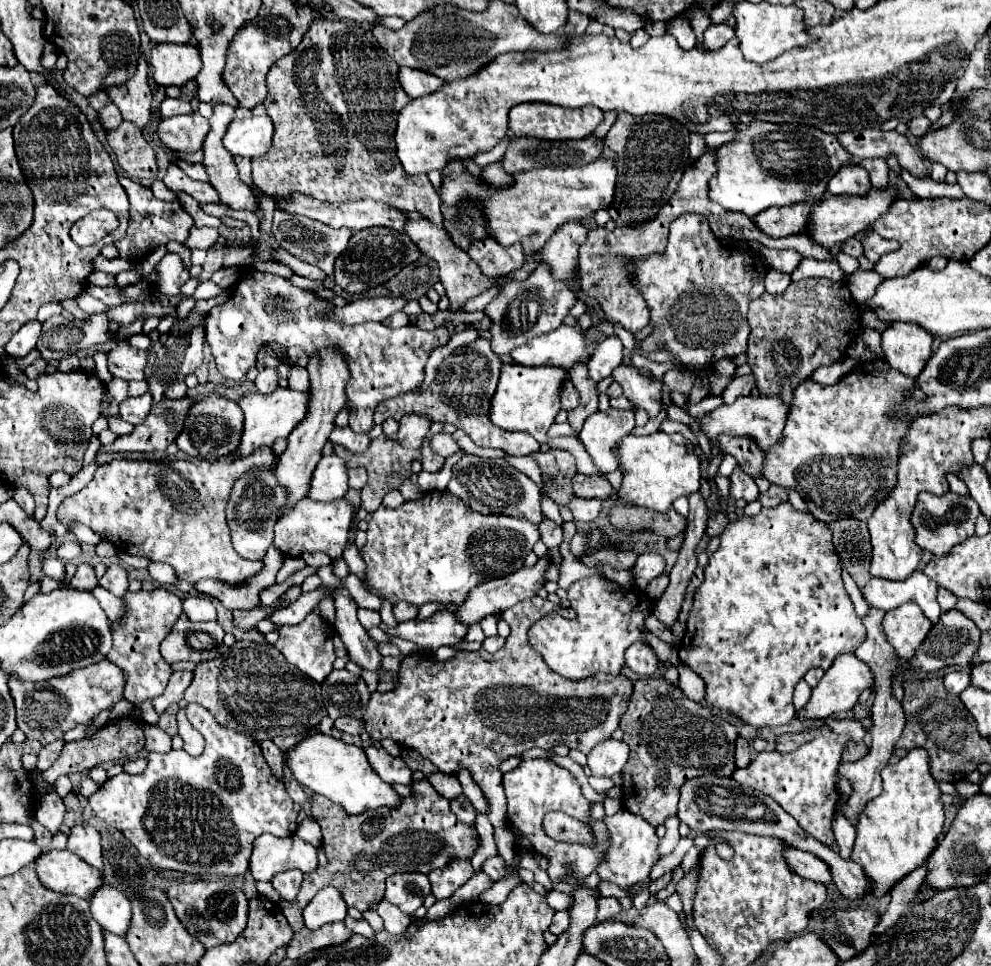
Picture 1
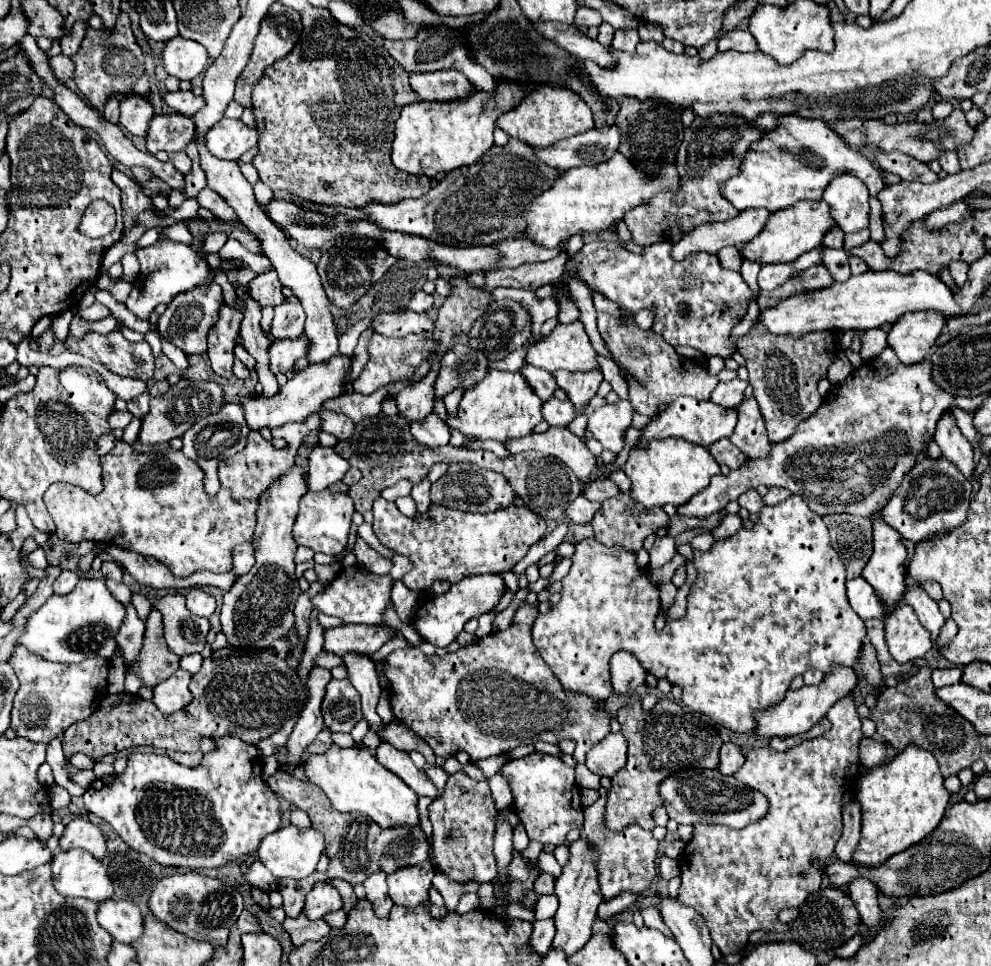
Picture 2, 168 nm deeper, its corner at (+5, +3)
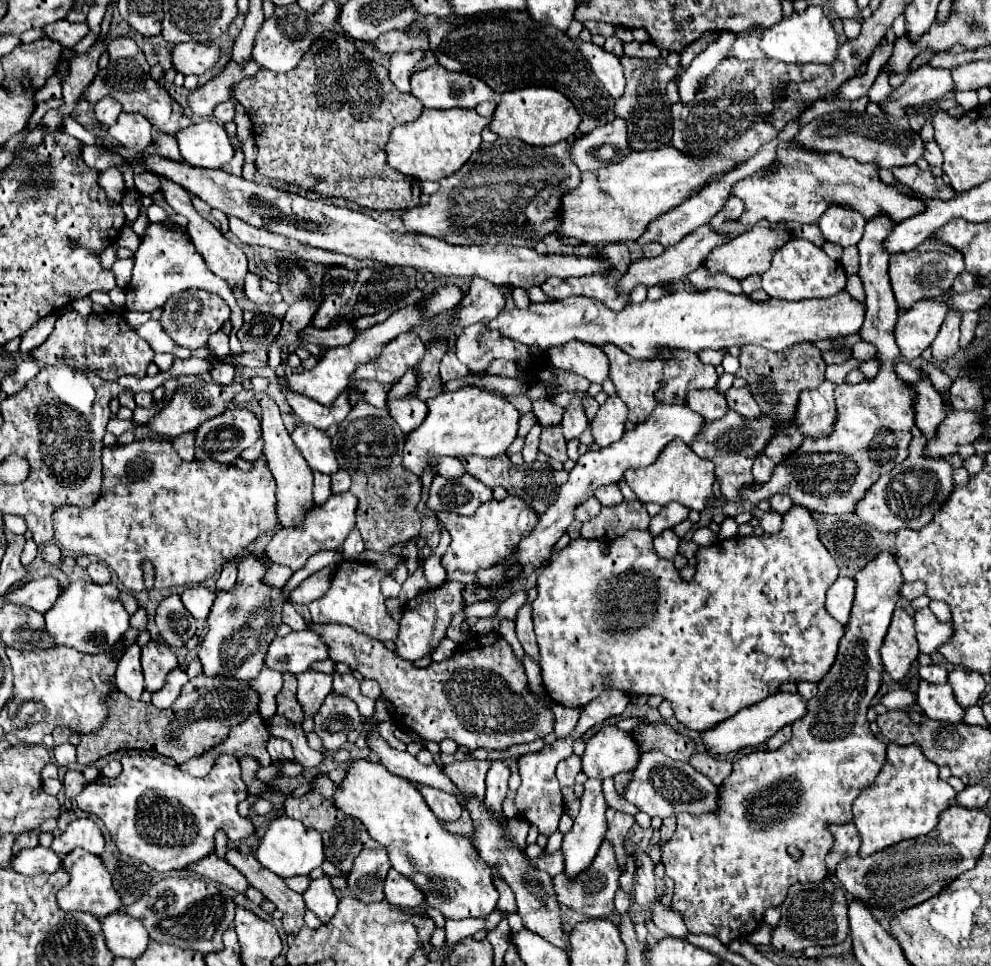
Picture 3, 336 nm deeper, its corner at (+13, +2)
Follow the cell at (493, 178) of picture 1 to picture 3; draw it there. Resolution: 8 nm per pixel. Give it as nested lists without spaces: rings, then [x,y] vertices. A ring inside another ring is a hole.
[[[514,138],[482,142],[456,176],[452,174],[440,182],[440,190],[428,204],[404,210],[404,224],[412,232],[428,234],[456,246],[530,246],[556,232],[556,224],[560,224],[556,220],[560,198],[580,184],[580,170],[572,164],[568,148],[568,142],[530,146]],[[504,214],[514,220],[504,222]]]

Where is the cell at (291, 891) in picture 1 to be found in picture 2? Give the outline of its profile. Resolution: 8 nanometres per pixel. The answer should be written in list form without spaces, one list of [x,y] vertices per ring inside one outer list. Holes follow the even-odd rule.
[[[256,859],[252,865],[250,865],[250,873],[246,875],[246,881],[252,885],[252,887],[258,887],[262,891],[278,891],[278,879]]]

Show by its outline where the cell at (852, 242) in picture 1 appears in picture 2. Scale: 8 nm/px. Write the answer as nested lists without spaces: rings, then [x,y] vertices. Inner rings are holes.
[[[834,227],[826,237],[824,237],[824,245],[832,247],[832,249],[842,249],[844,247],[844,233],[838,231],[838,227]]]

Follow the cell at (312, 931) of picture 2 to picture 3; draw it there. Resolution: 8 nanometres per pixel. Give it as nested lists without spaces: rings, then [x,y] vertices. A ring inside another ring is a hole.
[[[226,850],[226,858],[228,864],[232,864],[234,868],[238,868],[250,886],[254,886],[256,890],[260,890],[268,900],[272,900],[276,904],[278,910],[284,912],[282,924],[286,934],[296,934],[302,926],[304,926],[304,898],[302,894],[292,892],[284,880],[280,876],[276,876],[274,872],[268,872],[268,868],[260,866],[260,862],[256,860],[254,854],[242,854],[240,850]]]

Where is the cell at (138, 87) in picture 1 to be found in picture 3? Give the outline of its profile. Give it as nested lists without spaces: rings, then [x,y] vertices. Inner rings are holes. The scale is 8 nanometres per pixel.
[[[122,112],[118,122],[108,128],[108,134],[132,152],[144,152],[152,144],[152,124],[140,114]]]

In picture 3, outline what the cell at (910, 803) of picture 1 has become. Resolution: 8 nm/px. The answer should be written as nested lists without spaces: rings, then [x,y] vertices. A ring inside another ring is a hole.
[[[888,744],[882,772],[872,786],[860,792],[852,806],[854,824],[862,838],[860,856],[864,858],[902,840],[928,834],[938,824],[938,816],[954,804],[954,798],[954,788],[938,778],[938,766],[920,752],[920,746]]]

